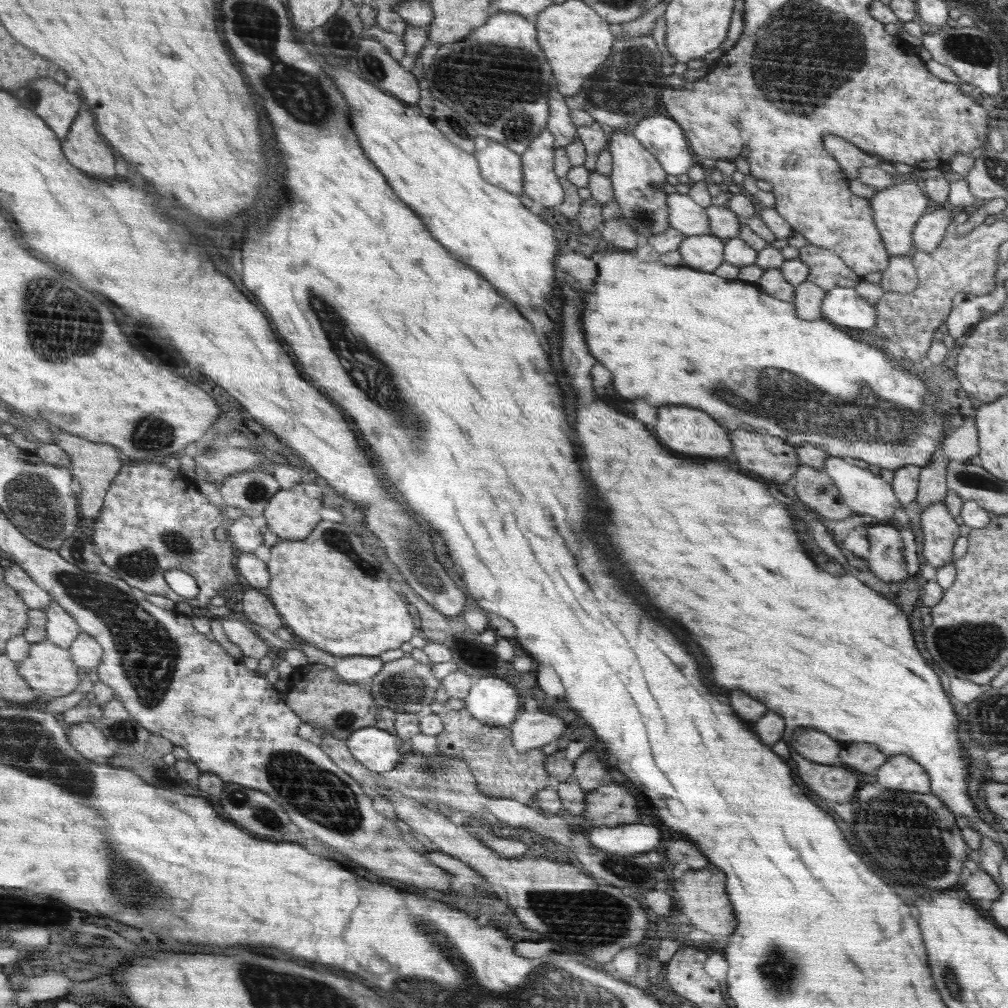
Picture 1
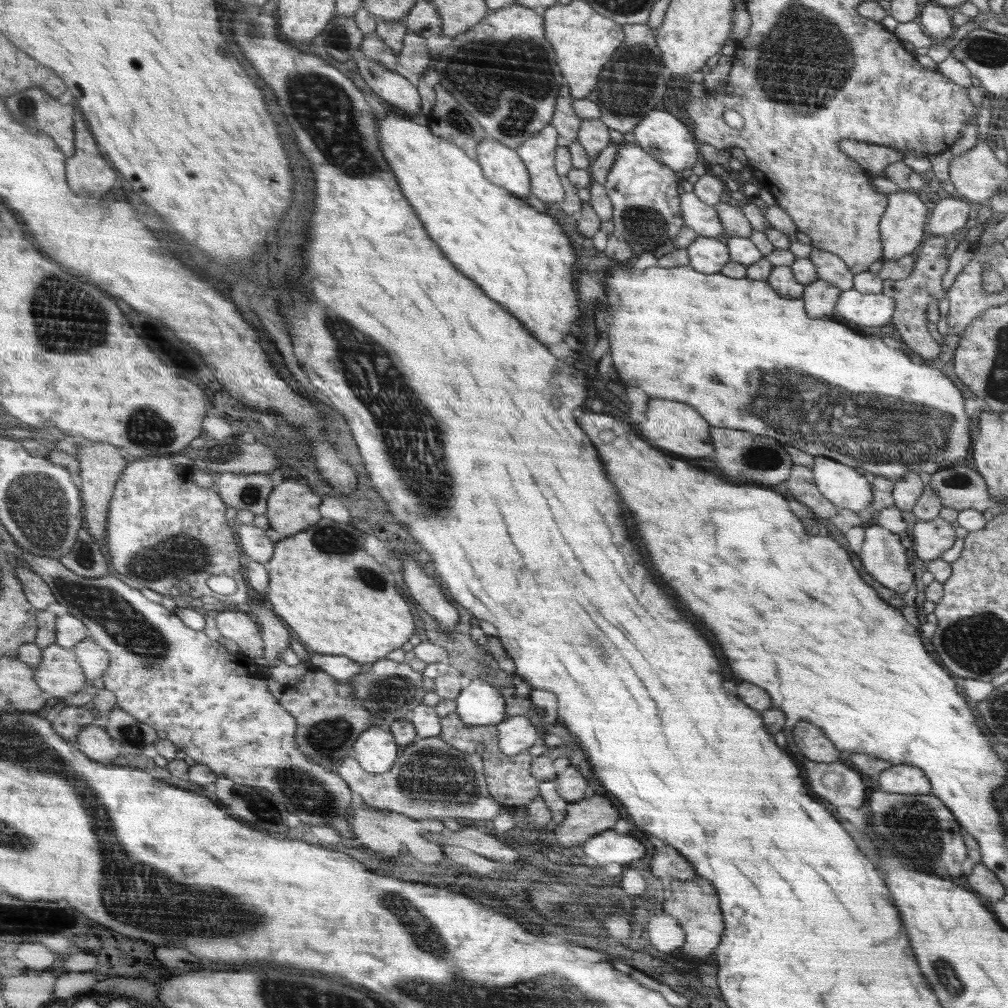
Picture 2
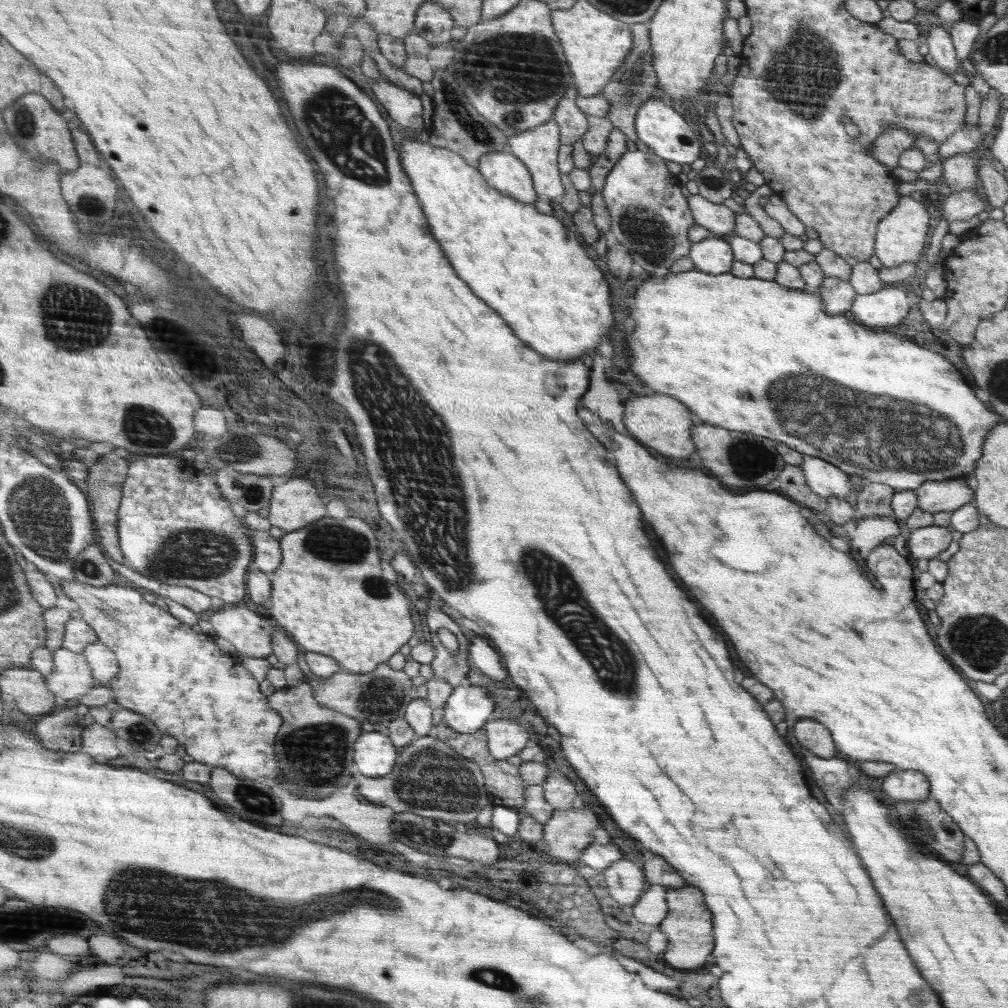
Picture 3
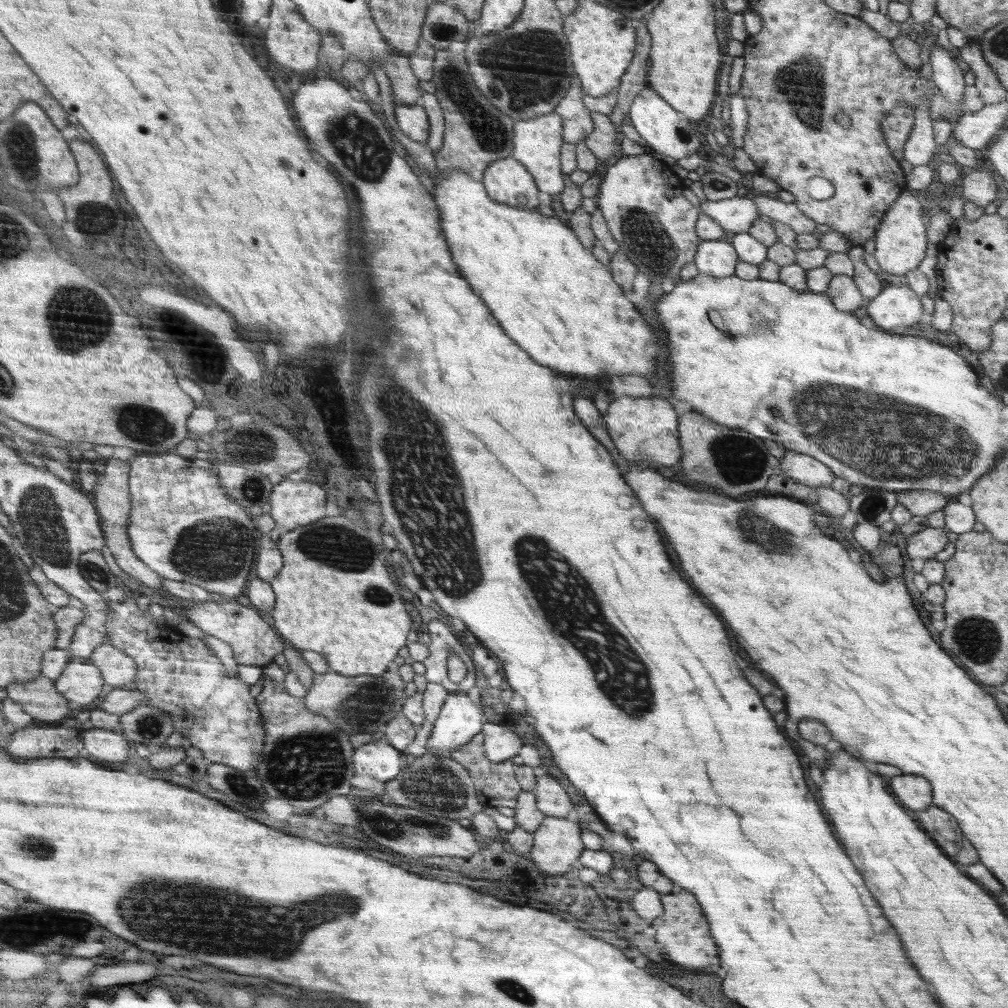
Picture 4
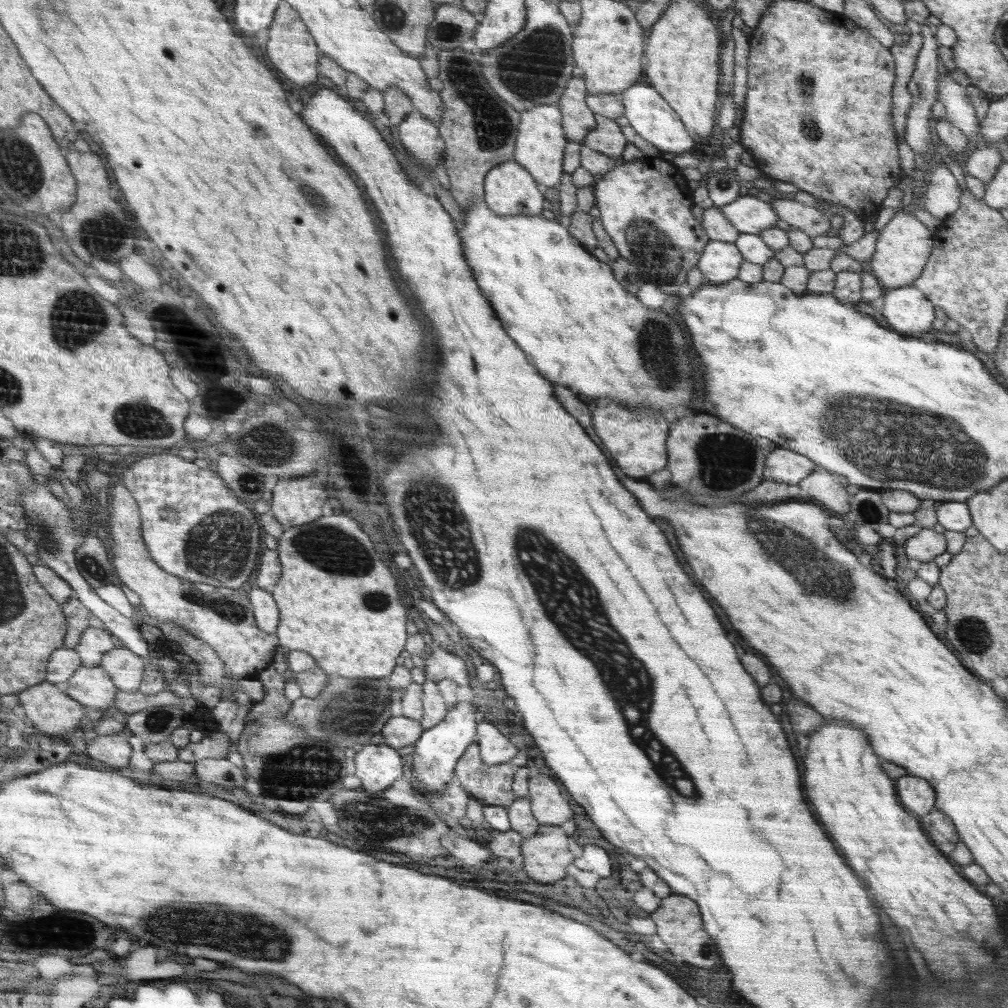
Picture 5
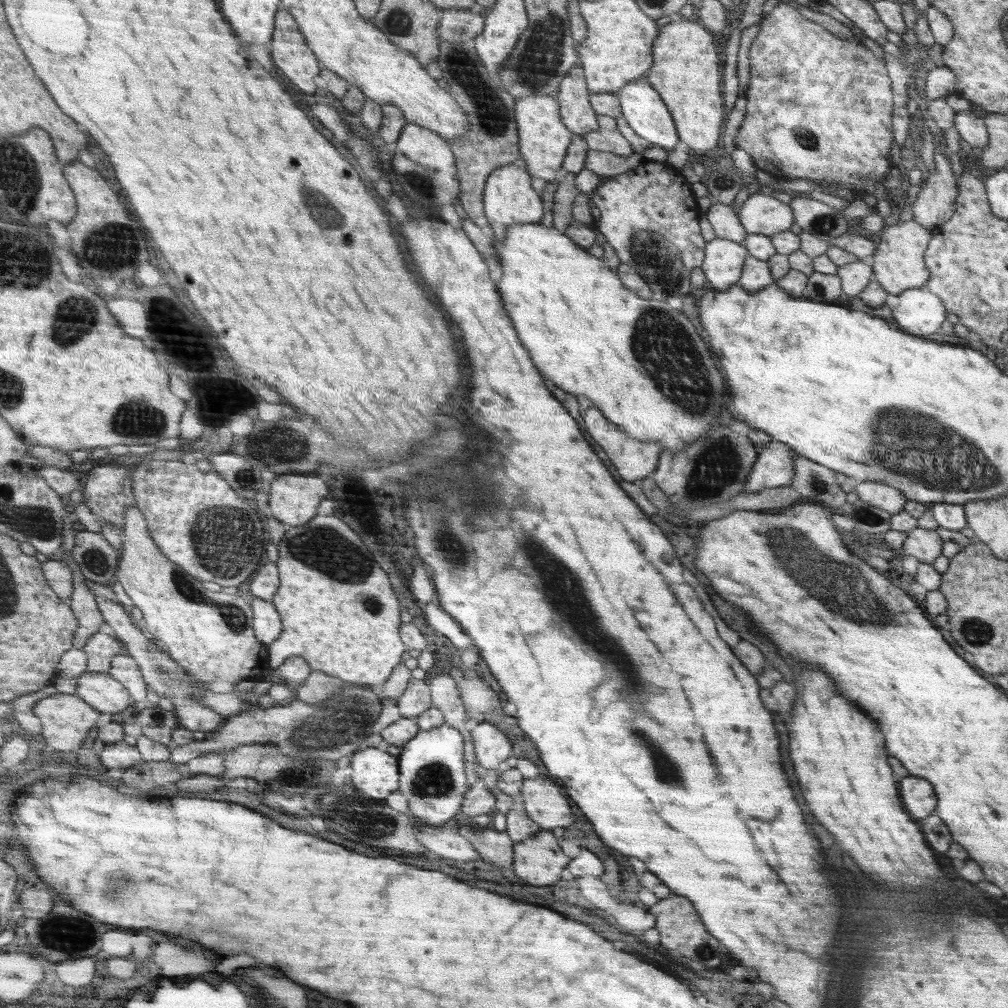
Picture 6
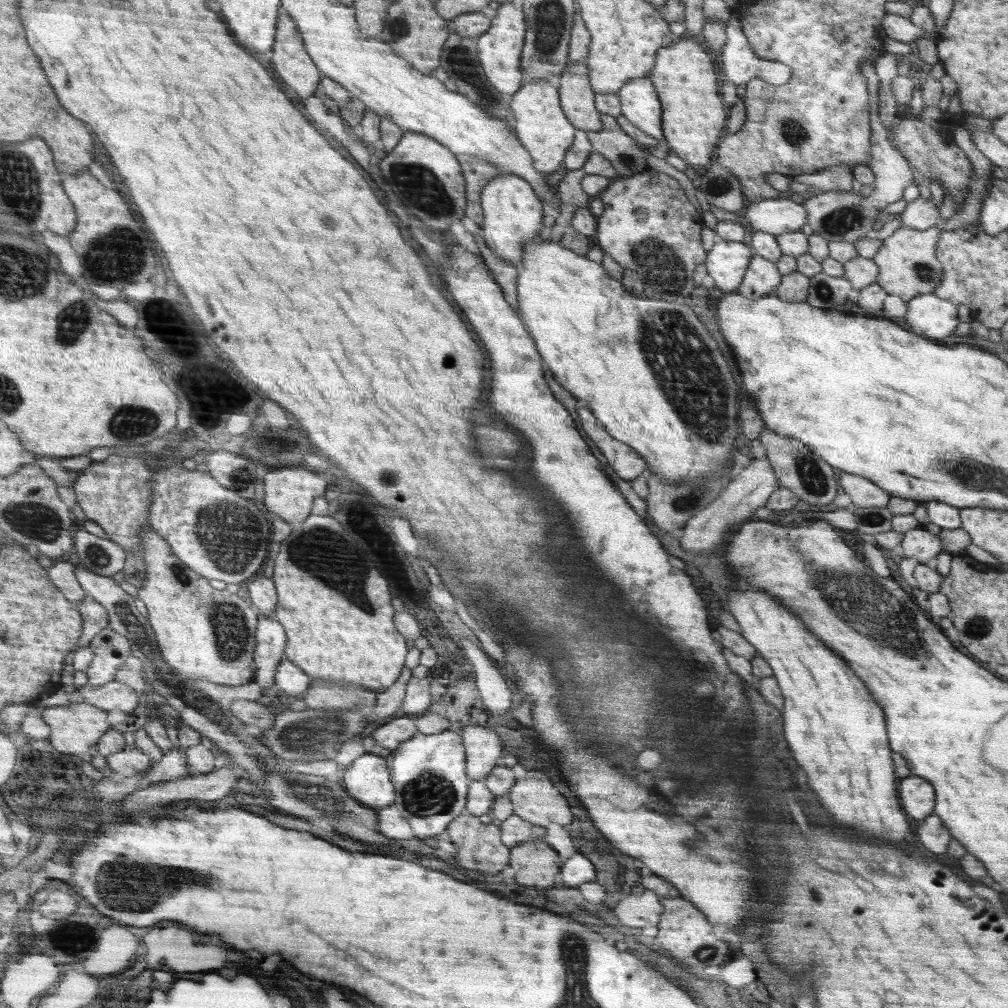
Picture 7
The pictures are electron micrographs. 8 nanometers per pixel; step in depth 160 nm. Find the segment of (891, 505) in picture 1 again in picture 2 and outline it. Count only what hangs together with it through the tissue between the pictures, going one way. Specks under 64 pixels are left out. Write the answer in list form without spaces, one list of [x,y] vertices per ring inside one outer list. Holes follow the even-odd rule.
[[[815,456],[815,463],[811,466],[815,481],[821,493],[825,495],[830,502],[833,502],[839,508],[847,508],[854,512],[869,509],[869,502],[872,502],[873,494],[870,483],[856,471],[854,467],[833,461],[831,458]]]

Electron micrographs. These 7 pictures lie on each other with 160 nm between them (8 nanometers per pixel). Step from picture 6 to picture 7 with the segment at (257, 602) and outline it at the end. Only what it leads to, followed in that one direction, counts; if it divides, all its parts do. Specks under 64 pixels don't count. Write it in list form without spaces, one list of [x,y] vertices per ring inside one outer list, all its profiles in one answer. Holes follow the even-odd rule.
[[[262,616],[257,624],[257,652],[254,656],[257,673],[254,681],[263,690],[275,684],[277,664],[285,658],[286,634],[284,628],[274,620],[274,616]]]

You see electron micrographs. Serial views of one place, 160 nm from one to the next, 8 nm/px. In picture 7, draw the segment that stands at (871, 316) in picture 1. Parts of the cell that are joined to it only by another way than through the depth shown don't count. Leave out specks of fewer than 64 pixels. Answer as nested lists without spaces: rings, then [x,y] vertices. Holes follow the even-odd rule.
[[[934,293],[921,294],[907,302],[905,315],[908,326],[928,338],[946,338],[958,326],[956,306]]]

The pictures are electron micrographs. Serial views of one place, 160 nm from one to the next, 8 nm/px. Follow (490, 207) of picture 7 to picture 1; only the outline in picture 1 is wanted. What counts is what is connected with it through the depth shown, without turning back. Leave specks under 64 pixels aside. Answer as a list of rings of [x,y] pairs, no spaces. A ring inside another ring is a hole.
[[[481,135],[477,136],[476,147],[482,178],[511,194],[525,193],[524,163],[520,154]]]

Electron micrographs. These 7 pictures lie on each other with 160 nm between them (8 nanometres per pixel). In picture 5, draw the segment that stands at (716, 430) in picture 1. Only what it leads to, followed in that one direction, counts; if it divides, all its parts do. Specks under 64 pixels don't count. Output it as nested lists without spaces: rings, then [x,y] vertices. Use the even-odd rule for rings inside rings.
[[[610,402],[594,412],[594,430],[624,474],[634,478],[648,477],[665,468],[669,462],[668,438],[671,425],[662,414],[650,411],[631,411],[628,407]]]

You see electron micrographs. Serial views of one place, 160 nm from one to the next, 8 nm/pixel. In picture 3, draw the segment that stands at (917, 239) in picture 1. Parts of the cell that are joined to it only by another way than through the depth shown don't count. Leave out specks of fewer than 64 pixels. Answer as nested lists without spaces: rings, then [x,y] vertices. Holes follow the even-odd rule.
[[[976,190],[952,193],[942,208],[942,216],[948,223],[954,220],[968,220],[986,208],[984,197],[977,196]]]

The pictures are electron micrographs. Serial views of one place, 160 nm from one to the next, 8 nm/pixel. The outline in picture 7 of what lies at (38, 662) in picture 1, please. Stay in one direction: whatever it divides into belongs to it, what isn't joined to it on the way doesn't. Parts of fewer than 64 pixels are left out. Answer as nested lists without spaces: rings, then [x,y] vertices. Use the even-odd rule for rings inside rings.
[[[118,679],[102,686],[88,682],[79,690],[84,694],[86,702],[108,711],[119,708],[128,714],[141,705],[142,694]]]

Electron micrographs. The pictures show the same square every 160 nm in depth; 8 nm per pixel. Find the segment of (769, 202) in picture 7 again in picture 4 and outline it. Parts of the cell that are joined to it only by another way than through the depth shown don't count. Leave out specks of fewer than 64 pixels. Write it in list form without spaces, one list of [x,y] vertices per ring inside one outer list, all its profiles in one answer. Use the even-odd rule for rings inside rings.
[[[738,198],[721,201],[702,201],[702,212],[713,218],[724,230],[735,234],[747,232],[753,222],[760,219],[756,203],[752,199]]]

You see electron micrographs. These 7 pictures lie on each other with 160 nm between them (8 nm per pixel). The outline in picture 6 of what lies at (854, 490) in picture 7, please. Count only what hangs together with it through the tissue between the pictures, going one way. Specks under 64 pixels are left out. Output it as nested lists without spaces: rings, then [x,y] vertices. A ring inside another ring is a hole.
[[[861,482],[855,486],[860,499],[883,508],[891,515],[904,510],[908,499],[897,487],[888,486],[880,482]]]

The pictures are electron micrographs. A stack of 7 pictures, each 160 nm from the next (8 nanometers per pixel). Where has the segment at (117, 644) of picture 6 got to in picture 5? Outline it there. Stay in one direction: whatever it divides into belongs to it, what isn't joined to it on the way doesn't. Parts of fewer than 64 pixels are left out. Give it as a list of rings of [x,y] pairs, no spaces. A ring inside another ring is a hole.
[[[100,624],[86,630],[84,638],[75,648],[82,655],[84,666],[95,667],[102,664],[104,655],[116,648],[112,635]]]

